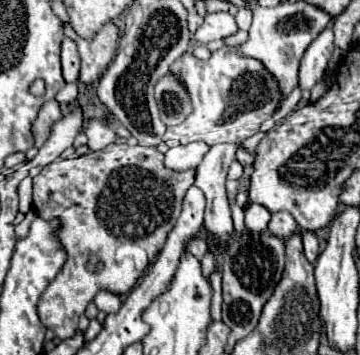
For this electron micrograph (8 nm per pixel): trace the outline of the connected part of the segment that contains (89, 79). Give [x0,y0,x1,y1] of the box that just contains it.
[65,23,117,83]

